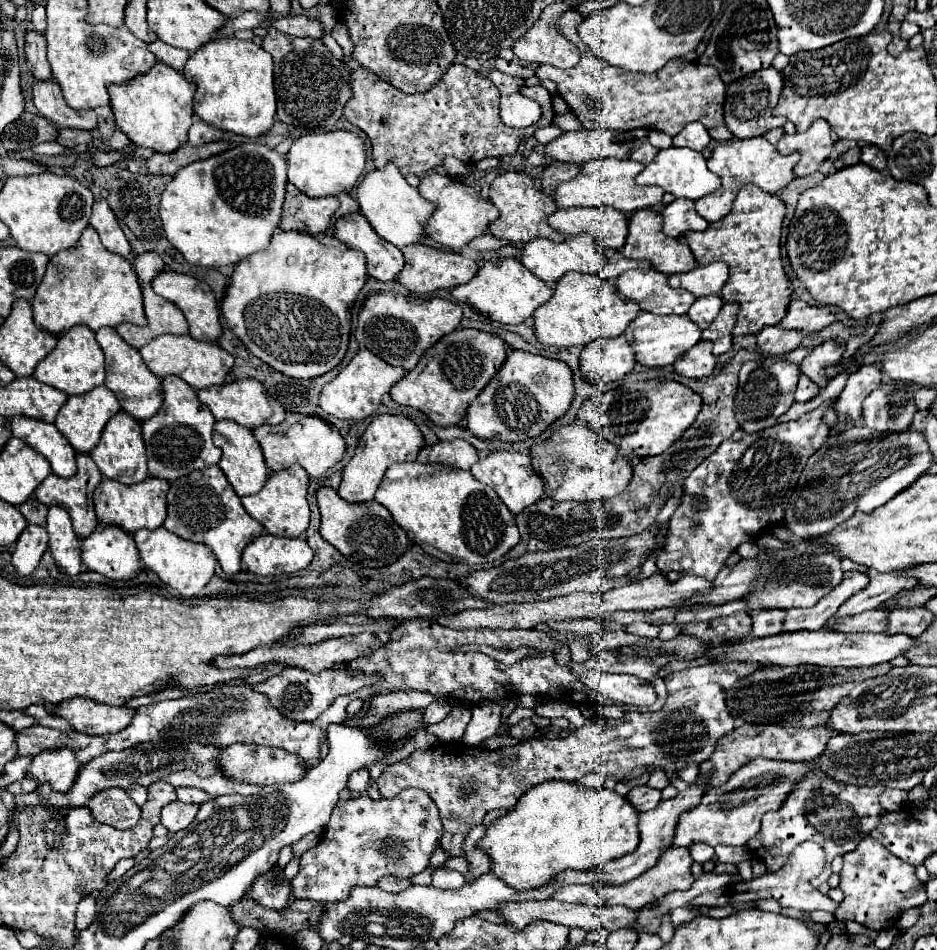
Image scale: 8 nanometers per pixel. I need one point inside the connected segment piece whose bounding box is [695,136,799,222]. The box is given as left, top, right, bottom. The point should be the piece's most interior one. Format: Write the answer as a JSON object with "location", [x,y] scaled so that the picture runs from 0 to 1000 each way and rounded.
{"location":[785,171]}

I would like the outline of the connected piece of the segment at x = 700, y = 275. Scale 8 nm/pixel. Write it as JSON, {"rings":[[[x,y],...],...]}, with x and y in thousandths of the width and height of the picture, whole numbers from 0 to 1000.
{"rings":[[[761,276],[755,280],[744,280],[742,284],[733,288],[720,288],[714,291],[714,301],[718,303],[731,303],[740,312],[759,312],[769,309],[769,303],[774,301],[778,293],[778,284],[772,276]]]}

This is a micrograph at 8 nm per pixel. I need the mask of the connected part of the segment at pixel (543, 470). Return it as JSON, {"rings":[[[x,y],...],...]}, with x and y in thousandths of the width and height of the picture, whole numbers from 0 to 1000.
{"rings":[[[620,444],[597,448],[582,465],[567,472],[567,488],[582,507],[582,520],[594,528],[601,526],[650,526],[667,516],[676,501],[676,488],[652,465],[644,465]]]}

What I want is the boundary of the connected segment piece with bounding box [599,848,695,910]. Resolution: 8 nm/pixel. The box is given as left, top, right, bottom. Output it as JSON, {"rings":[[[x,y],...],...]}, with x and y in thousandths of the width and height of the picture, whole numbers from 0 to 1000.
{"rings":[[[712,893],[710,899],[703,903],[703,907],[695,916],[684,920],[682,924],[678,924],[669,931],[663,931],[663,933],[652,933],[652,931],[644,928],[644,931],[639,931],[639,939],[646,945],[646,954],[663,952],[673,958],[682,958],[688,952],[693,952],[695,947],[703,947],[718,937],[735,937],[737,931],[742,928],[740,920],[737,920],[737,909],[740,909],[740,905],[737,905],[737,899],[733,893]]]}

